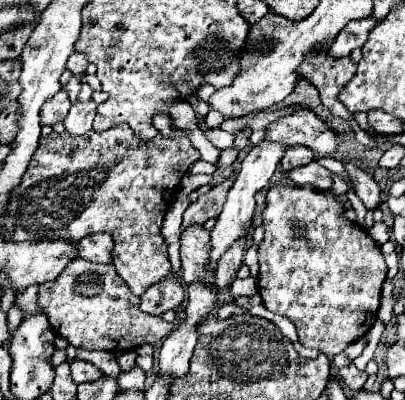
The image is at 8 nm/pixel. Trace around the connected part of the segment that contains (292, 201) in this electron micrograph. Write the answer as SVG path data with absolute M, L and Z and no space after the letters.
M272 185L266 193L266 209L262 213L262 219L264 219L264 241L260 243L260 249L258 249L258 259L260 259L260 275L258 275L258 293L266 305L268 311L272 313L278 313L278 315L284 315L288 317L294 325L296 325L296 331L298 331L298 339L302 343L302 347L310 347L310 349L318 349L322 353L326 353L328 357L334 357L338 353L342 353L352 341L364 337L368 333L368 329L374 325L376 321L376 311L380 307L380 289L382 289L382 283L386 279L386 261L384 261L384 255L380 251L380 245L362 229L358 227L356 223L344 219L344 213L346 207L344 203L332 195L332 193L326 193L326 191L316 191L314 187L282 187L282 185Z

